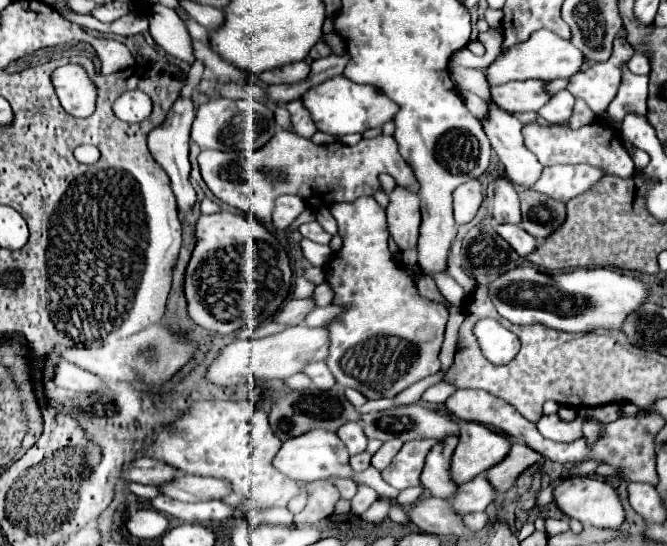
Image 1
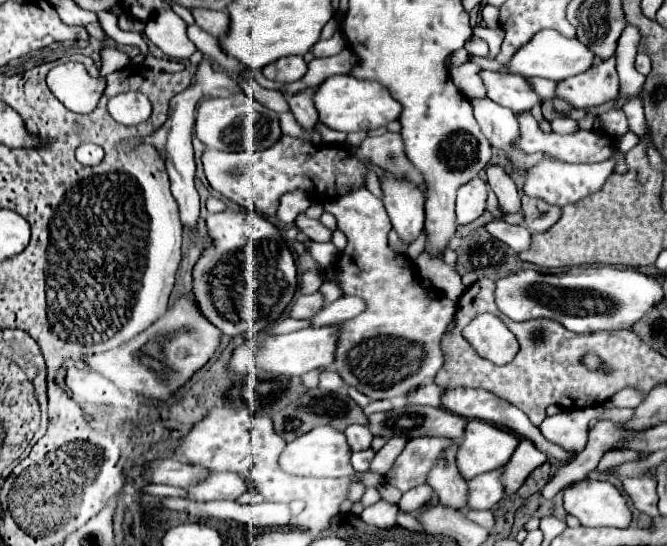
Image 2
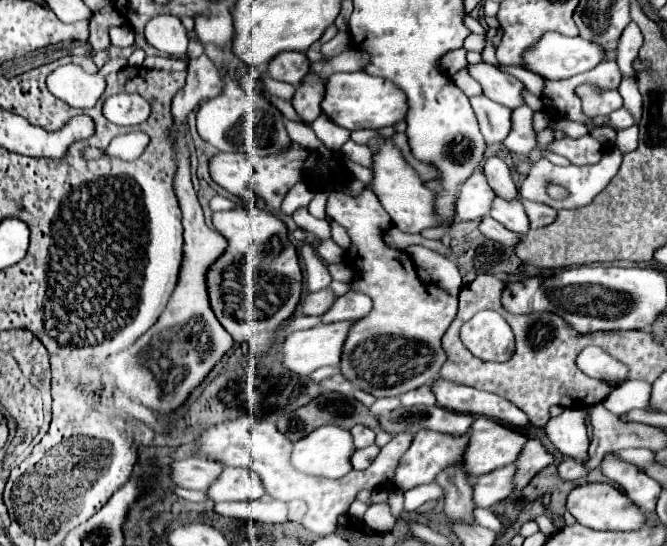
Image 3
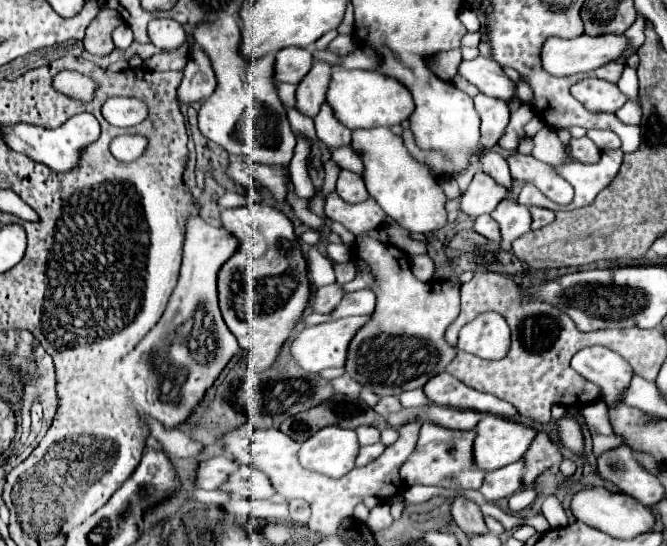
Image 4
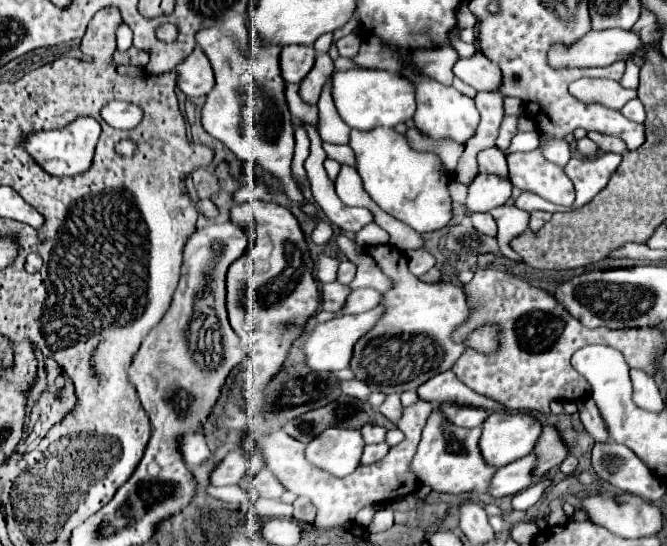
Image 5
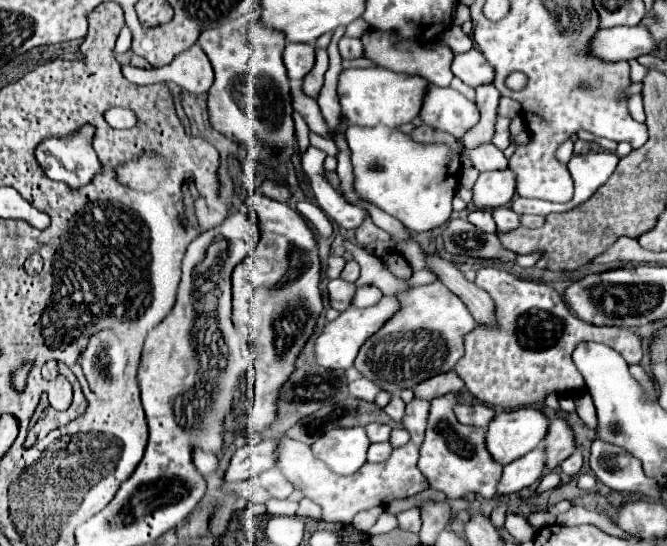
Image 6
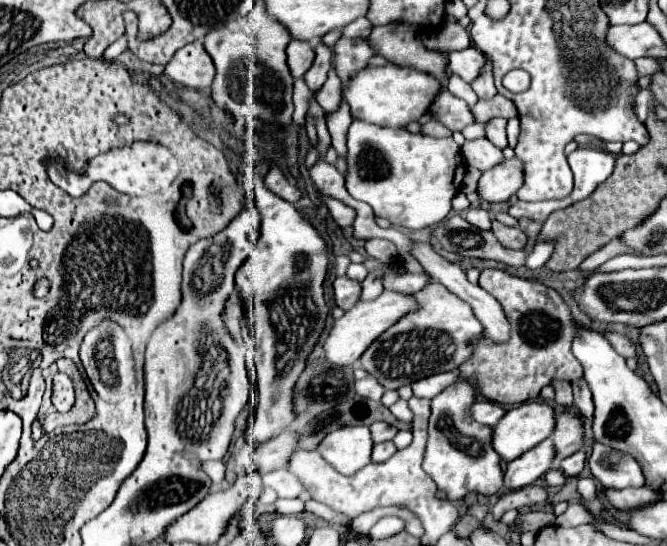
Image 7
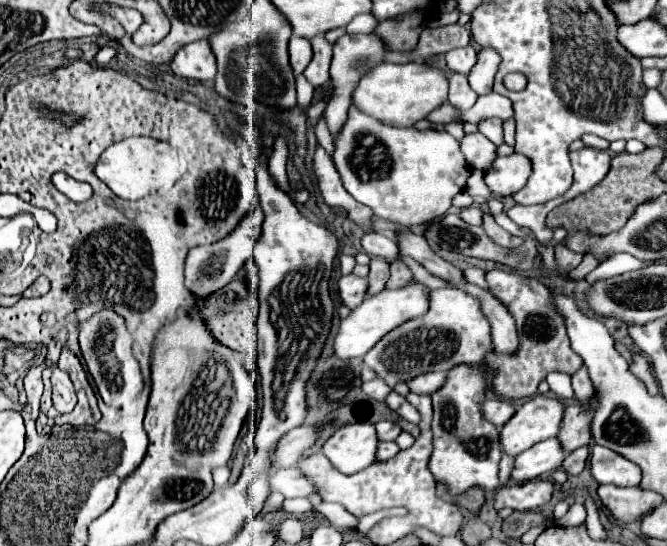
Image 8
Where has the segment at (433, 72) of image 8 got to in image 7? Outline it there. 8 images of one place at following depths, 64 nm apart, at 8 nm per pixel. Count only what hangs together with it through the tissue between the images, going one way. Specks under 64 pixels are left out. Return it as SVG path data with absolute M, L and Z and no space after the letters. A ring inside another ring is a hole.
M368 66L360 70L344 88L344 98L350 104L352 116L360 116L372 124L390 126L390 128L404 128L406 124L418 120L422 114L428 112L434 98L442 90L440 82L428 72L406 68L406 66Z

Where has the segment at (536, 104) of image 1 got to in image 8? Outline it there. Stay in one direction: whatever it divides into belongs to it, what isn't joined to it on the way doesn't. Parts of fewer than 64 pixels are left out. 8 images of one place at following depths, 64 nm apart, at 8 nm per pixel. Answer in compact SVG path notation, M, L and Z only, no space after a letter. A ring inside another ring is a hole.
M466 46L466 48L454 48L454 50L446 52L446 64L452 72L468 74L472 64L476 64L476 48Z

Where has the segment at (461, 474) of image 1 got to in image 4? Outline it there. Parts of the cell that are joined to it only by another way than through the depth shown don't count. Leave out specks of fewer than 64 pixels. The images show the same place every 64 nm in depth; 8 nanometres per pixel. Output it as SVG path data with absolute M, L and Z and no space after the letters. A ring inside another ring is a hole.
M484 414L476 430L476 466L486 472L520 460L536 436L534 428L494 414Z

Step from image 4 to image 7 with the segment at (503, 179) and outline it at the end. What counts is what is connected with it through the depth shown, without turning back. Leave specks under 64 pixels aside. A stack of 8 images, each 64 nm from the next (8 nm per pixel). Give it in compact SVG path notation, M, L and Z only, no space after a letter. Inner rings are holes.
M476 138L476 140L466 140L462 146L462 156L468 166L474 166L478 170L488 170L494 164L500 164L502 150L496 148L488 138Z

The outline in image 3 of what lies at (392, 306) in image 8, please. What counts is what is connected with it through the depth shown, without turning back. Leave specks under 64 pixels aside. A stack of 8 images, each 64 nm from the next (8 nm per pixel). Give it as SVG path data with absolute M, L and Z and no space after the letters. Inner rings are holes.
M354 320L318 324L310 330L292 332L282 346L282 362L296 374L312 374L322 366L338 366L344 340Z

